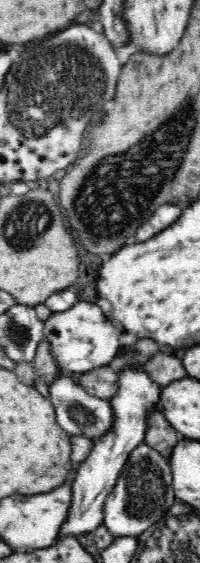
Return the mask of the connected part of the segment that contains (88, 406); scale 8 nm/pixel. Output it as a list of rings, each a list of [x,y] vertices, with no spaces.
[[[60,376],[54,379],[49,385],[50,387],[50,401],[56,409],[56,419],[62,425],[62,429],[70,436],[83,435],[94,442],[100,439],[104,433],[108,433],[108,429],[114,427],[115,419],[114,412],[110,402],[105,399],[100,399],[90,395],[77,382],[76,377]]]

